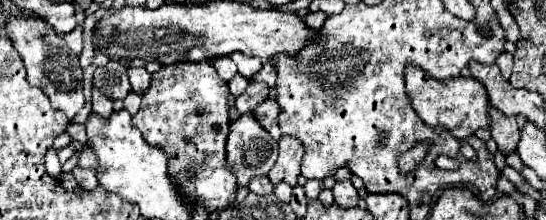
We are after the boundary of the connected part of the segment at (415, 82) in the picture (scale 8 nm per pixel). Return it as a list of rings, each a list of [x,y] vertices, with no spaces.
[[[419,67],[405,69],[405,87],[411,97],[413,109],[427,125],[441,125],[457,139],[467,139],[481,127],[489,127],[489,95],[485,87],[473,77],[455,77],[447,81],[435,81]]]

